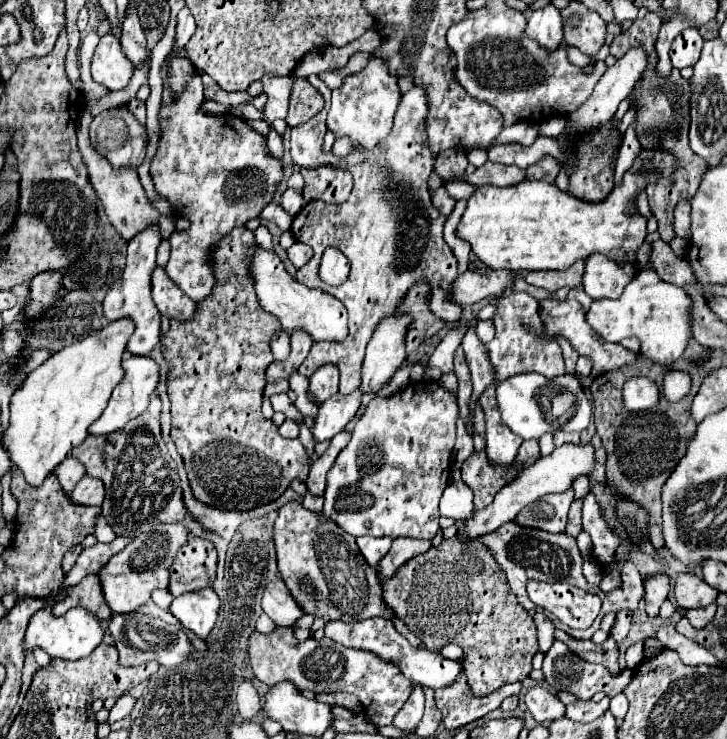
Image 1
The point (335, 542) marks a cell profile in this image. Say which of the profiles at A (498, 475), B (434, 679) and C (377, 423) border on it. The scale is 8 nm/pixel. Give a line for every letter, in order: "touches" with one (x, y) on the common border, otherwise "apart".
A: apart
B: touches (360, 620)
C: touches (338, 524)

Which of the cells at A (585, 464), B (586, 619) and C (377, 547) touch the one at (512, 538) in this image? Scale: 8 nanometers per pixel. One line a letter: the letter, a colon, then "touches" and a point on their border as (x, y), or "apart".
A: touches (494, 530)
B: touches (549, 582)
C: apart

